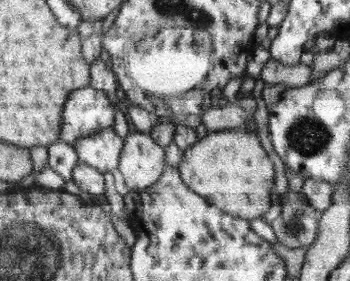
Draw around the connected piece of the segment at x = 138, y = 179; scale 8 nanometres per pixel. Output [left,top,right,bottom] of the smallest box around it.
[120,131,168,192]

